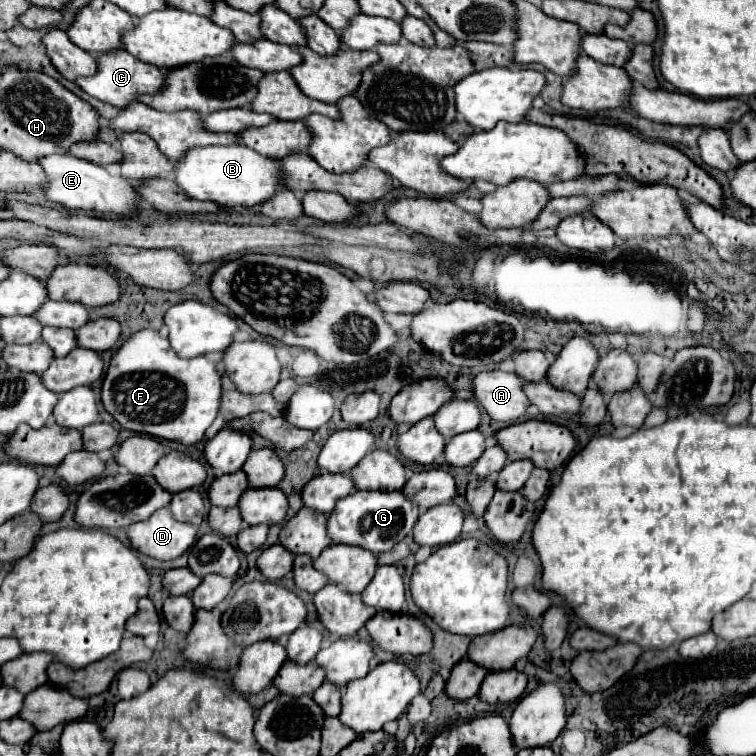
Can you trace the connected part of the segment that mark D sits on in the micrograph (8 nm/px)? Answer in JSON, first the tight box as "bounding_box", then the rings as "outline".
{"bounding_box":[127,507,197,559],"outline":[[[169,507],[157,509],[149,519],[129,525],[127,537],[131,547],[153,559],[175,559],[189,551],[197,541],[197,527],[181,523]]]}

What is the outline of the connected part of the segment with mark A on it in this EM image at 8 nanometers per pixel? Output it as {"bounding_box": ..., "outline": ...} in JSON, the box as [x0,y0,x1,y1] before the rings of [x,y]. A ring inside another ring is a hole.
{"bounding_box":[473,369,531,421],"outline":[[[501,369],[483,371],[473,377],[473,387],[479,405],[495,421],[515,421],[531,407],[531,401],[523,391],[525,379],[517,373]]]}

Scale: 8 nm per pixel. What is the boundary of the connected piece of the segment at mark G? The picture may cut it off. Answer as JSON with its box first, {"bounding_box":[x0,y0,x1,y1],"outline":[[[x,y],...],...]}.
{"bounding_box":[329,491,419,553],"outline":[[[355,491],[337,503],[329,515],[329,537],[333,543],[359,545],[373,553],[393,549],[401,539],[405,539],[419,519],[417,505],[403,495],[403,491]]]}

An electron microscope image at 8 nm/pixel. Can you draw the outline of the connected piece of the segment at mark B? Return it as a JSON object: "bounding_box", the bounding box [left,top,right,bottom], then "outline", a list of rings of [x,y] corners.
{"bounding_box":[175,143,279,207],"outline":[[[243,143],[225,145],[225,147],[193,147],[175,161],[175,183],[191,199],[213,201],[221,207],[257,207],[271,195],[275,195],[279,185],[277,161],[259,155],[257,151],[245,147]]]}

